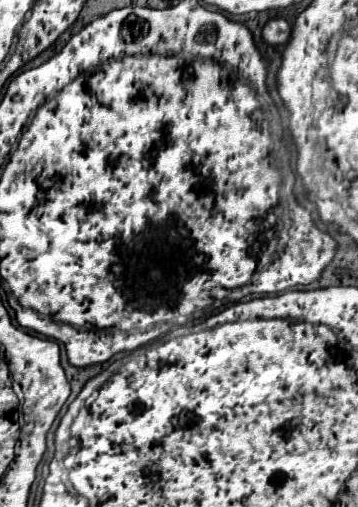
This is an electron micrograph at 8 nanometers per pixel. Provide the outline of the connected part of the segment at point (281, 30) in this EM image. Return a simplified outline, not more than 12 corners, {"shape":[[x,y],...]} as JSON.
{"shape":[[282,18],[266,22],[262,40],[270,46],[284,44],[290,24]]}

